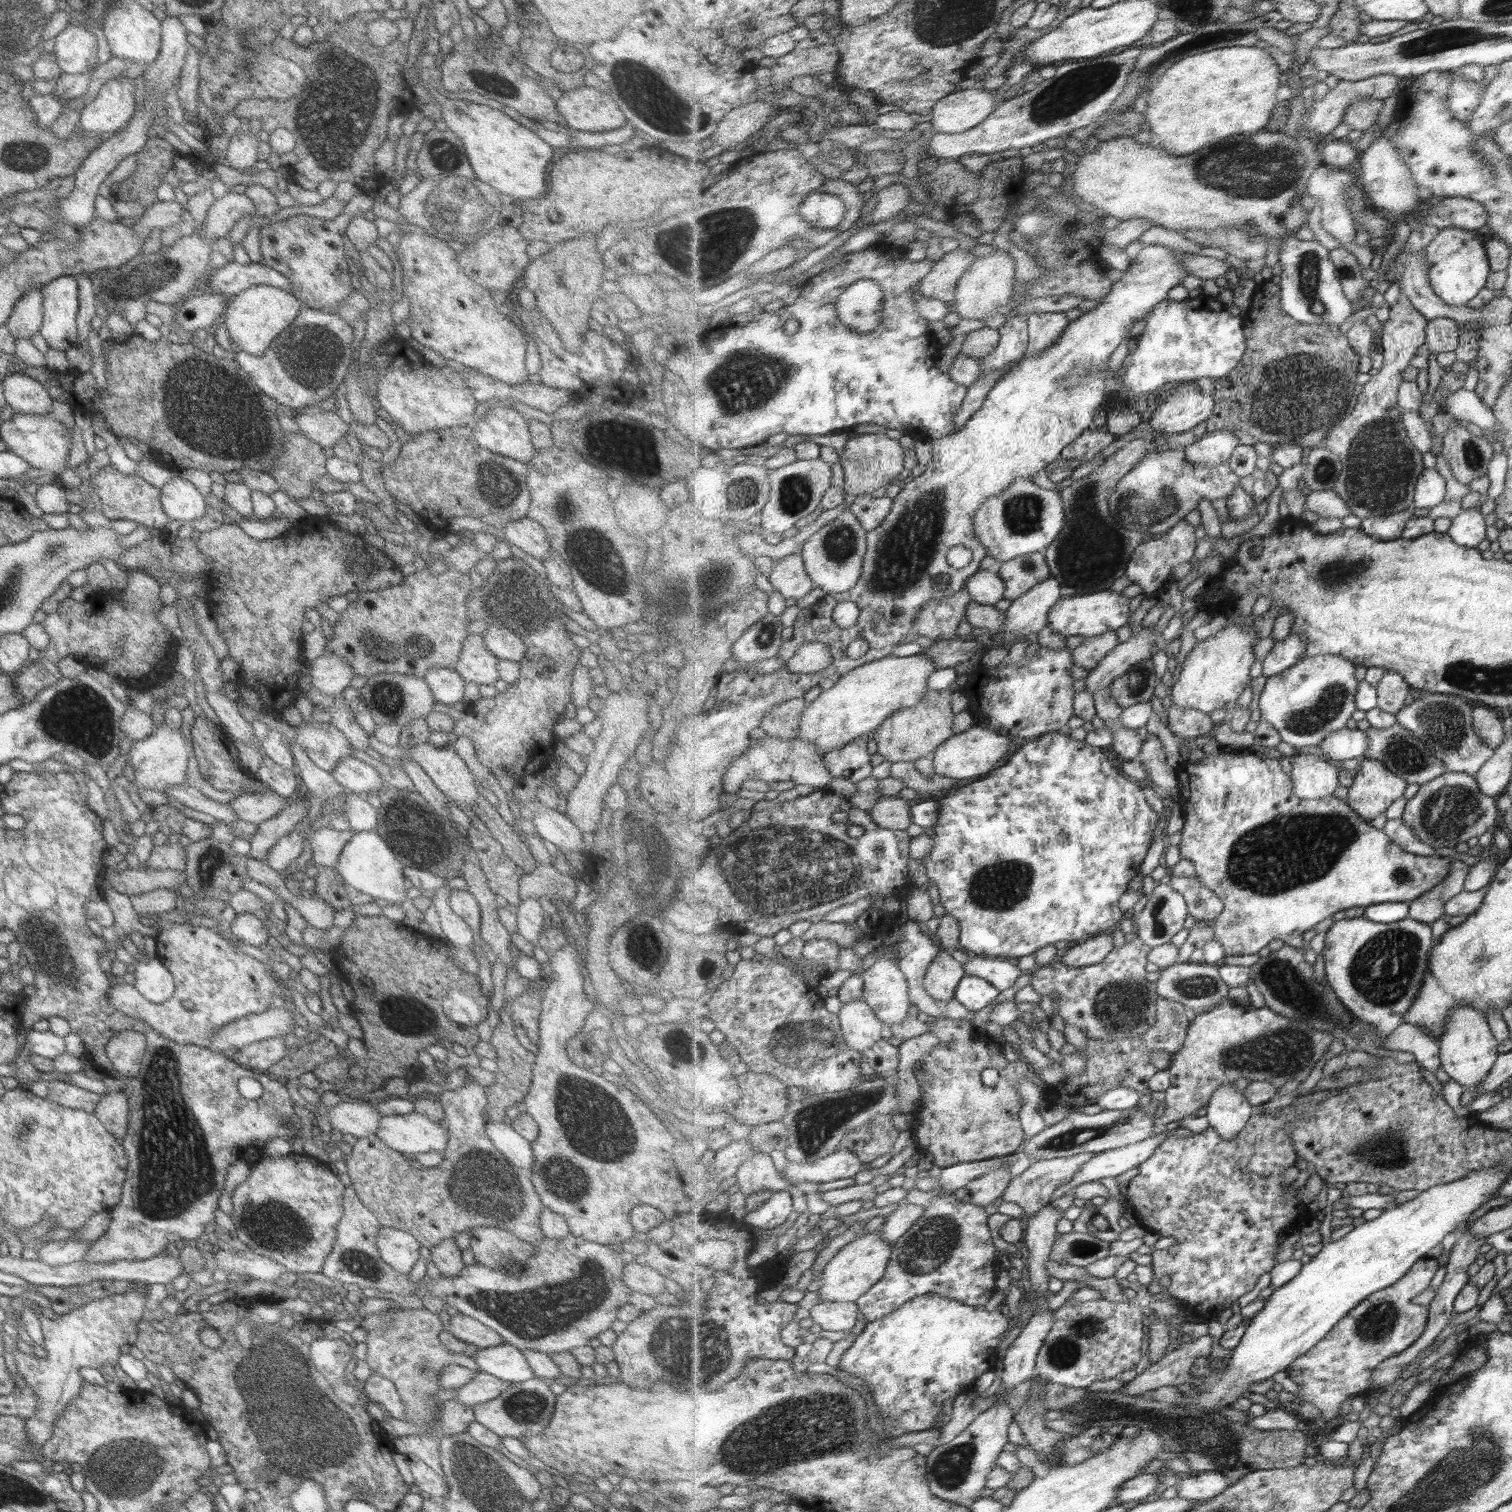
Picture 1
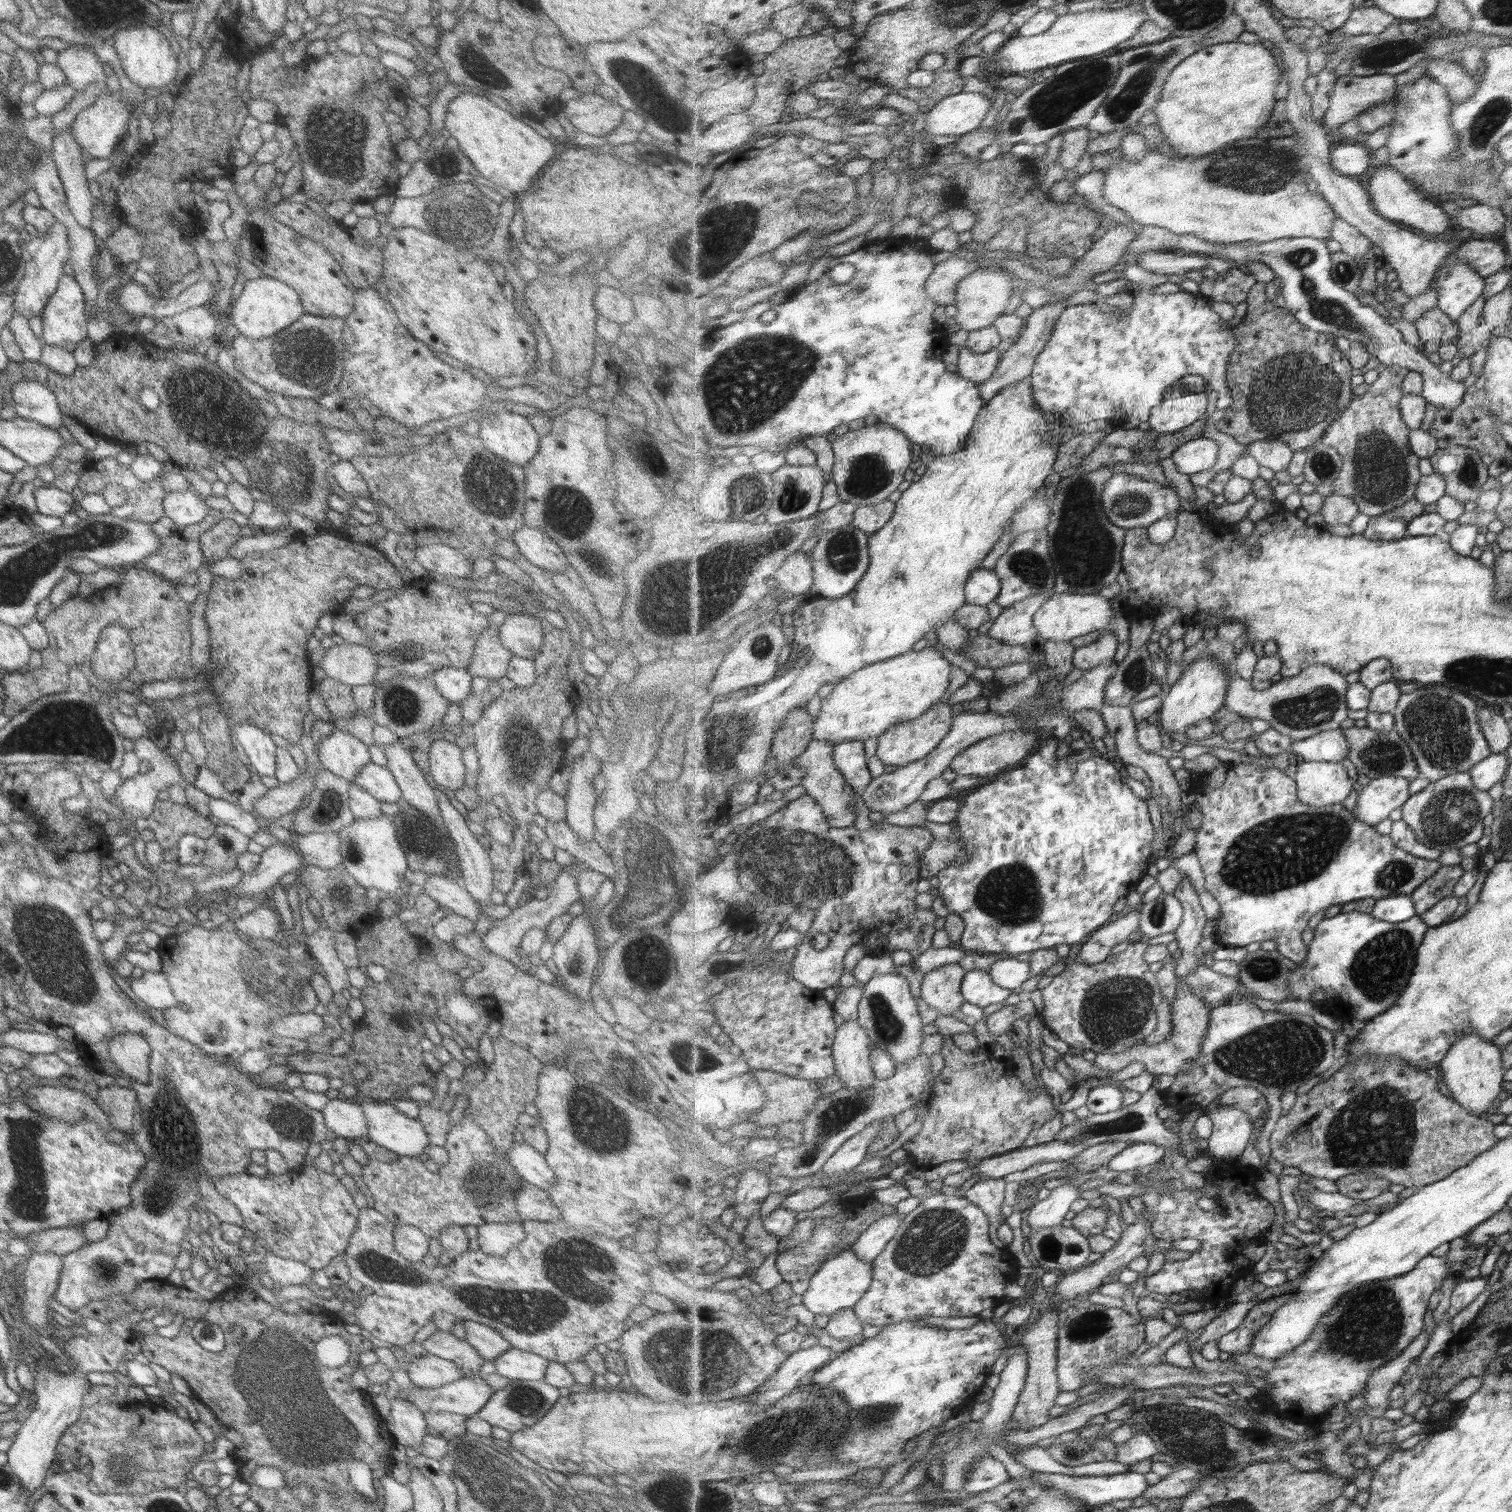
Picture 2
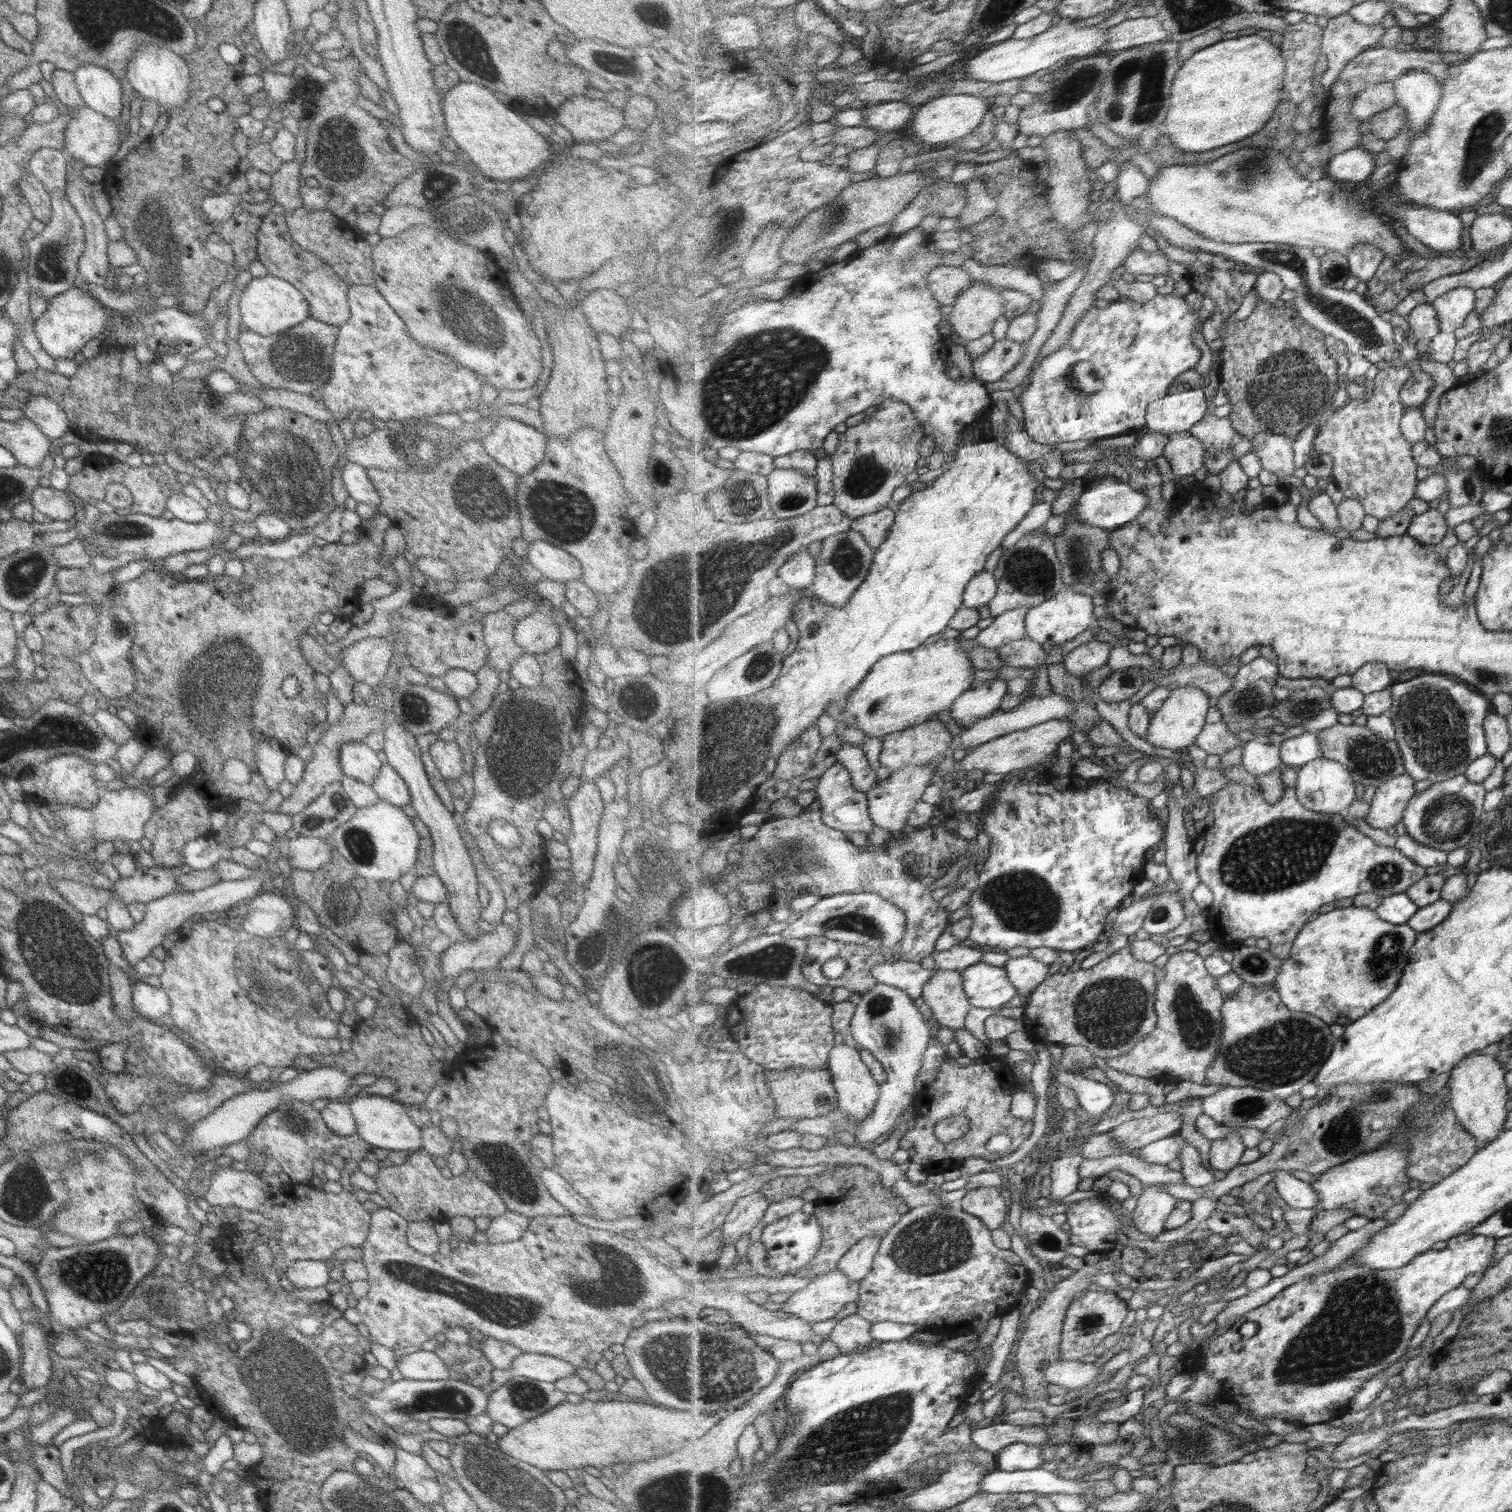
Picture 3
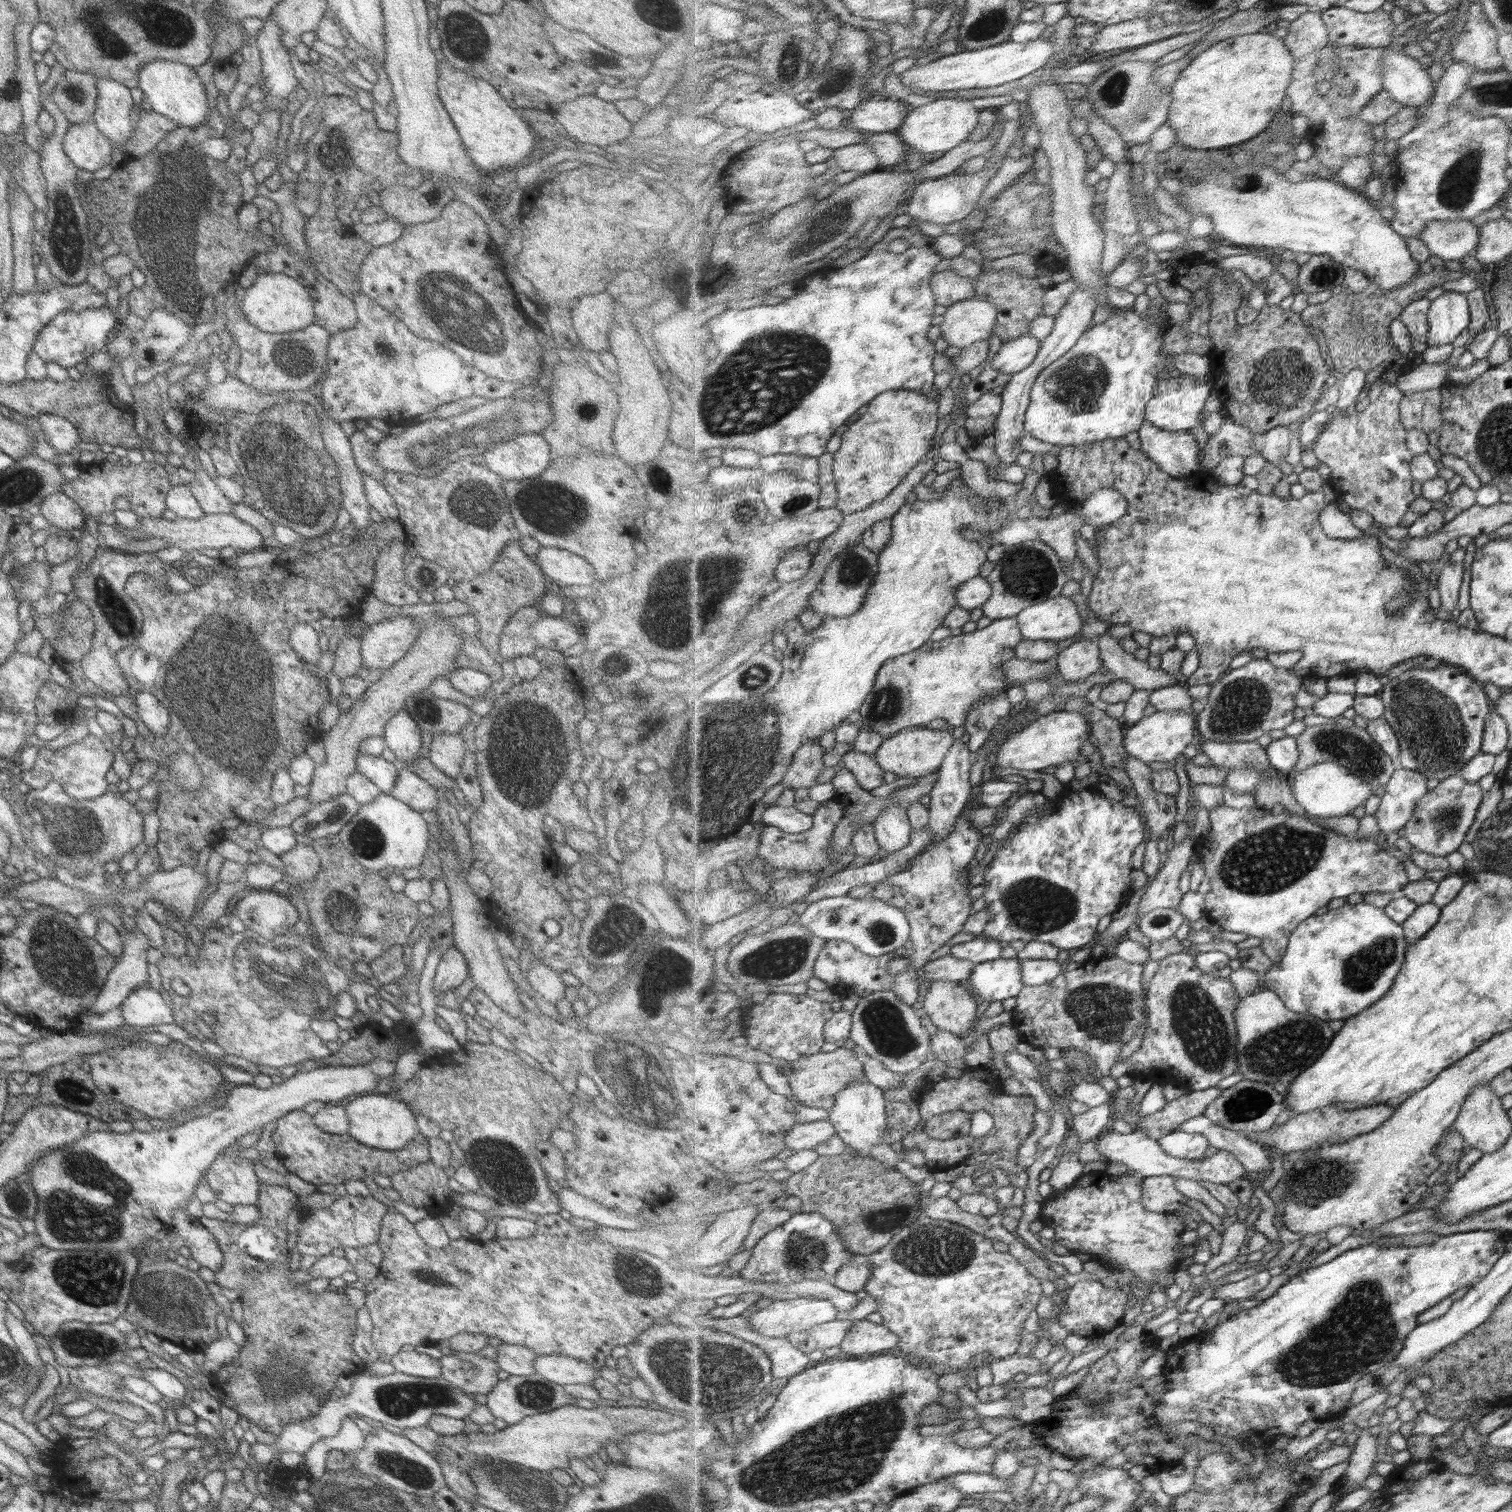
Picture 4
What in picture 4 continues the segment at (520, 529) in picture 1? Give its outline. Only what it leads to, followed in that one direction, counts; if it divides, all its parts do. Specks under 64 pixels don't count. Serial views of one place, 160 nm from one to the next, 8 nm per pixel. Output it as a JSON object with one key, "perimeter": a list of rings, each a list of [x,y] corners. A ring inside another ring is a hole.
{"perimeter":[[[541,547],[531,559],[555,585],[579,586],[585,578],[591,578],[589,563],[566,550]]]}

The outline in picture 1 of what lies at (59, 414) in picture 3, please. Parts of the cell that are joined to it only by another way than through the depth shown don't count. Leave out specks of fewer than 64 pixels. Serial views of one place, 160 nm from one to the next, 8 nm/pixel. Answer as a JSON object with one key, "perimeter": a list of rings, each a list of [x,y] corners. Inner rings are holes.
{"perimeter":[[[20,373],[8,374],[3,380],[5,404],[14,412],[45,416],[53,412],[52,398],[35,379]]]}

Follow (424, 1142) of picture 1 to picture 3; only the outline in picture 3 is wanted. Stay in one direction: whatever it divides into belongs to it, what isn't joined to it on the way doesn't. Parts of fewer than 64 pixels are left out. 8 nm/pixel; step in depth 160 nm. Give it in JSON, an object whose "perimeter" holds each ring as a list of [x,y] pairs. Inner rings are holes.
{"perimeter":[[[361,1094],[346,1100],[355,1121],[355,1133],[372,1147],[395,1152],[415,1152],[420,1148],[420,1128],[407,1116],[404,1105],[379,1095]]]}

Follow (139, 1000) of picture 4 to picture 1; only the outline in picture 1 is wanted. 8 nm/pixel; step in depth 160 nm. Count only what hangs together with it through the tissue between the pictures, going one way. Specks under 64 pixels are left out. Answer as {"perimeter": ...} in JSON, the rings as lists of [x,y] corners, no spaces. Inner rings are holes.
{"perimeter":[[[153,958],[146,964],[136,960],[130,970],[134,974],[132,985],[135,990],[151,1004],[161,1004],[172,995],[174,991],[172,976],[158,958]]]}

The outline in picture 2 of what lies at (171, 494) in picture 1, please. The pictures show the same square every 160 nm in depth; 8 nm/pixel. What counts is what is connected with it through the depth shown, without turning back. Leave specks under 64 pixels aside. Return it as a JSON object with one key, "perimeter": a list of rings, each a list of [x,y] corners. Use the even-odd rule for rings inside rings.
{"perimeter":[[[191,488],[180,492],[165,492],[163,496],[163,516],[172,520],[177,529],[197,524],[207,514],[208,506]]]}

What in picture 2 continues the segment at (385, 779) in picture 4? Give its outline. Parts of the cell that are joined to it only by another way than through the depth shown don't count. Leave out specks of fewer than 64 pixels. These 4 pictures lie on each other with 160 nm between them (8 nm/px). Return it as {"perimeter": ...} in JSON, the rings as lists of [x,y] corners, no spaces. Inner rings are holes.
{"perimeter":[[[335,730],[321,739],[314,747],[314,754],[323,770],[351,782],[370,762],[367,747],[353,736]]]}

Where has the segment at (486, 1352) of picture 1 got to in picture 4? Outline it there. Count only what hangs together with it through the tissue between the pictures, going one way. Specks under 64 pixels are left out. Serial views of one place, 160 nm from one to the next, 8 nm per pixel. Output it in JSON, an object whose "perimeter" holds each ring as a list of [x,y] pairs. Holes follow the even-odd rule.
{"perimeter":[[[561,1355],[536,1356],[534,1372],[559,1386],[565,1384],[591,1385],[594,1377],[599,1375],[598,1369]]]}

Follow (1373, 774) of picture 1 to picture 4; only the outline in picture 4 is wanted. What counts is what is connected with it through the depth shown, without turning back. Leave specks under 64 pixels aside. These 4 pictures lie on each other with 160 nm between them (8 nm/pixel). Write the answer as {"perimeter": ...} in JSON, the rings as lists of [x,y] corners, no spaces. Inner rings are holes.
{"perimeter":[[[1401,767],[1381,790],[1382,803],[1375,813],[1381,833],[1386,835],[1405,829],[1415,809],[1429,790],[1427,777],[1416,770]]]}

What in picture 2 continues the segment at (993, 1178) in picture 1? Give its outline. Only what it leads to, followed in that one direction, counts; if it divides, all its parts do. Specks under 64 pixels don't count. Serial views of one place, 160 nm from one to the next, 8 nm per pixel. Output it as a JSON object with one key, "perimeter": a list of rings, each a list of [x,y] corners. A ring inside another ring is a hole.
{"perimeter":[[[985,1179],[975,1183],[965,1193],[971,1203],[989,1214],[991,1234],[993,1235],[1005,1223],[1006,1219],[1001,1212],[1001,1206],[1004,1206],[1003,1202],[1005,1202],[1005,1184],[1007,1182],[1002,1179]]]}

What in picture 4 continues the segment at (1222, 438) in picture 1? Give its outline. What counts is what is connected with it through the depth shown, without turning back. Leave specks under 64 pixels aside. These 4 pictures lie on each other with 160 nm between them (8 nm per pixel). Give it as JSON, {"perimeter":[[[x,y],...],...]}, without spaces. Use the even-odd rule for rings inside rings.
{"perimeter":[[[1145,421],[1138,430],[1142,450],[1173,478],[1199,471],[1199,446],[1187,431],[1170,431]]]}

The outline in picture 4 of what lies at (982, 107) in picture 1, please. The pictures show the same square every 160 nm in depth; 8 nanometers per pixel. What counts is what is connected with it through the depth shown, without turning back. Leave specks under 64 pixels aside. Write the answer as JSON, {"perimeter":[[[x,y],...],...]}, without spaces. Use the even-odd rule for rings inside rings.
{"perimeter":[[[939,98],[911,109],[906,121],[897,128],[897,133],[911,146],[911,150],[920,154],[946,153],[970,140],[971,133],[979,124],[980,112],[973,106],[971,99]]]}

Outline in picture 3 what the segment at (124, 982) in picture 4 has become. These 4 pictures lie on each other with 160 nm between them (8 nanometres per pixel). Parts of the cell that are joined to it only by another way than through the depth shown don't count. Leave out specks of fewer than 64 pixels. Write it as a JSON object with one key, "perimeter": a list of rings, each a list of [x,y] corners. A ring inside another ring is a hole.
{"perimeter":[[[260,867],[254,869],[251,876],[243,880],[219,881],[211,886],[202,888],[195,892],[179,891],[166,894],[161,898],[152,900],[144,904],[144,915],[141,922],[134,925],[126,931],[113,932],[118,940],[120,949],[123,953],[125,963],[133,967],[145,956],[151,954],[151,948],[159,946],[166,936],[166,933],[177,932],[183,922],[189,920],[192,916],[219,913],[229,914],[231,907],[240,900],[251,898],[253,895],[261,892],[261,883],[265,880],[264,870]]]}

